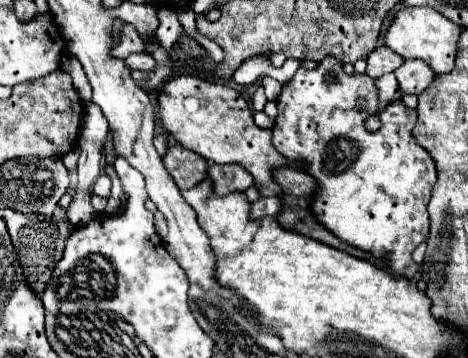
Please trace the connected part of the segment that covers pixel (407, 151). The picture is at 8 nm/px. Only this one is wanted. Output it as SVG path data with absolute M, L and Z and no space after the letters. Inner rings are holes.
M327 56L313 70L305 70L301 66L295 76L283 86L277 98L279 114L273 126L273 144L289 160L301 158L309 164L309 174L319 182L317 196L313 196L313 214L327 230L355 248L363 248L377 258L387 258L389 270L393 274L411 278L419 270L419 264L413 262L411 252L429 236L427 202L431 198L433 186L437 184L437 168L433 164L433 158L429 158L429 152L425 152L425 148L421 148L417 140L413 140L417 110L407 108L403 100L391 102L381 112L377 110L377 104L379 90L371 76L359 72L347 74L337 58ZM329 72L337 74L335 84L327 84L323 80L323 76ZM357 98L365 98L367 106L359 108ZM369 116L381 118L381 128L377 132L365 130L365 118Z

